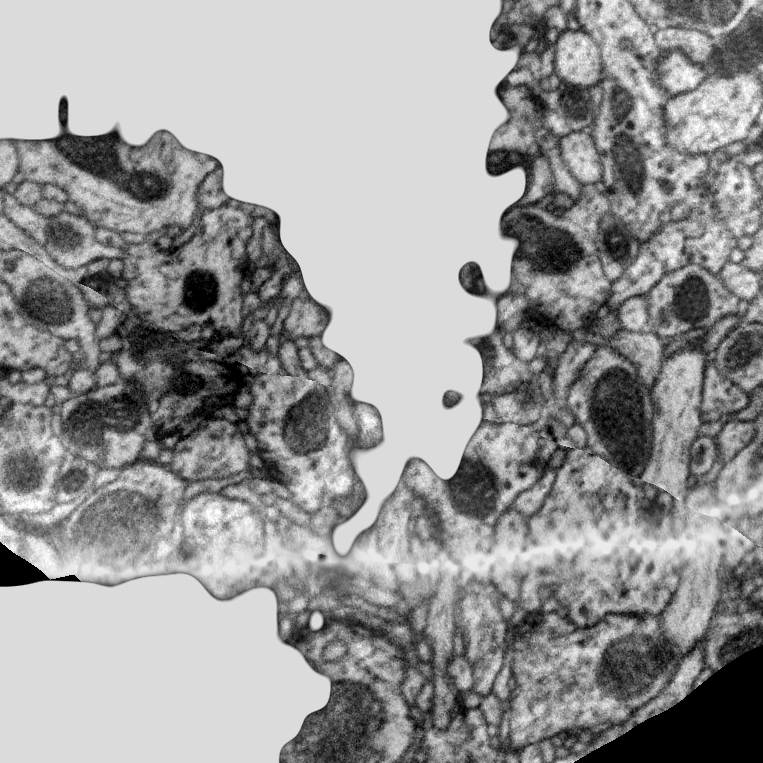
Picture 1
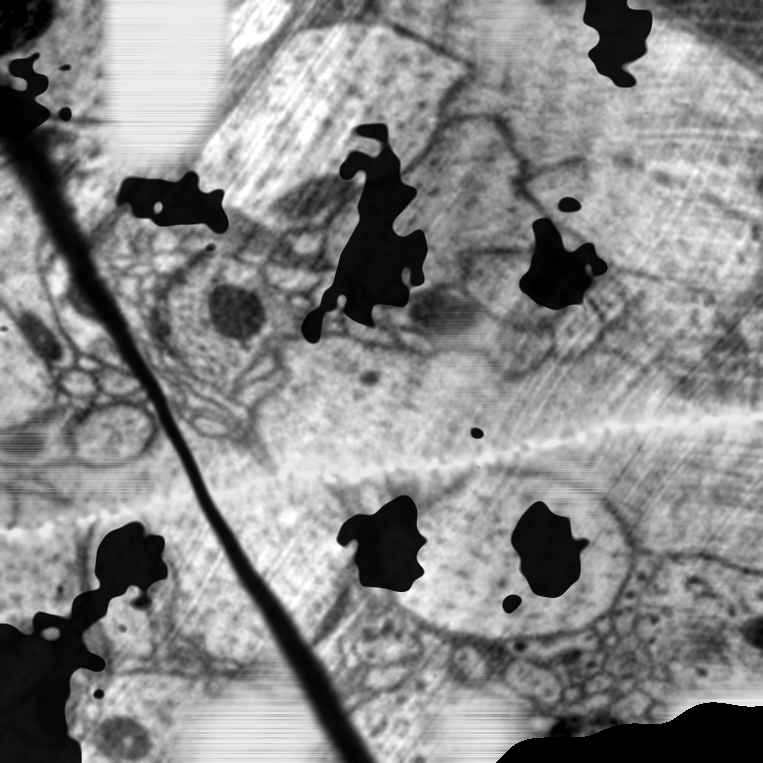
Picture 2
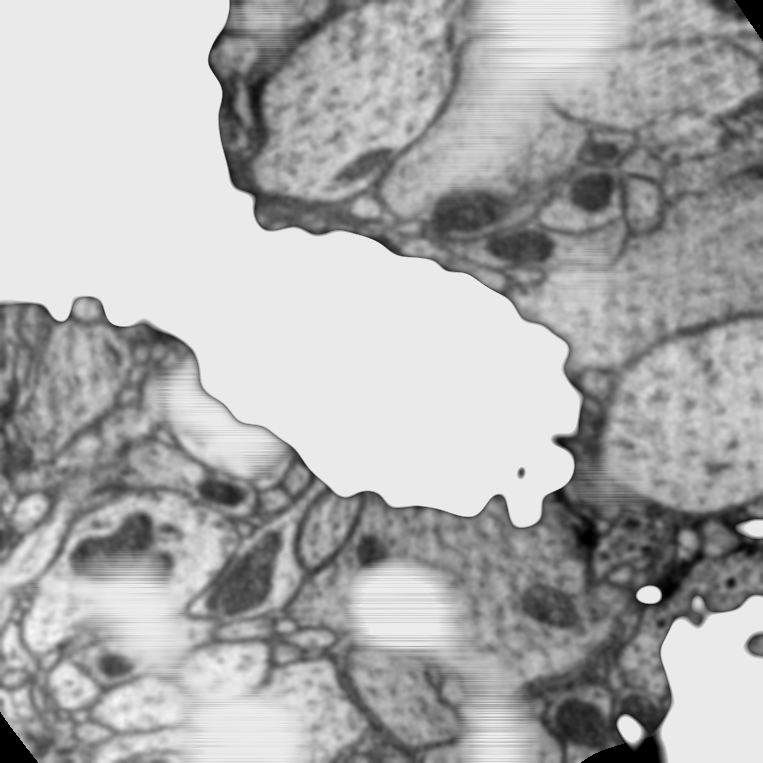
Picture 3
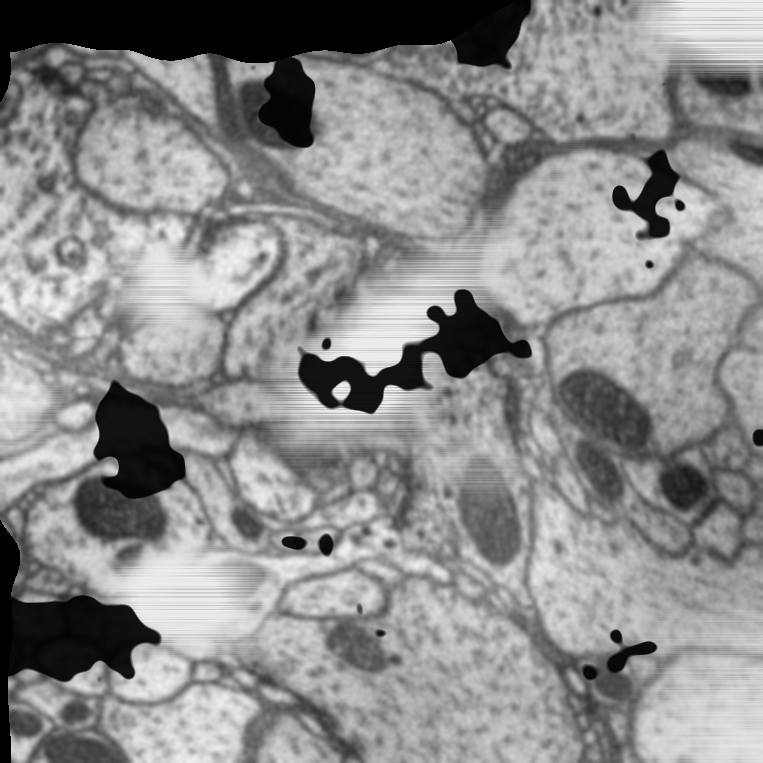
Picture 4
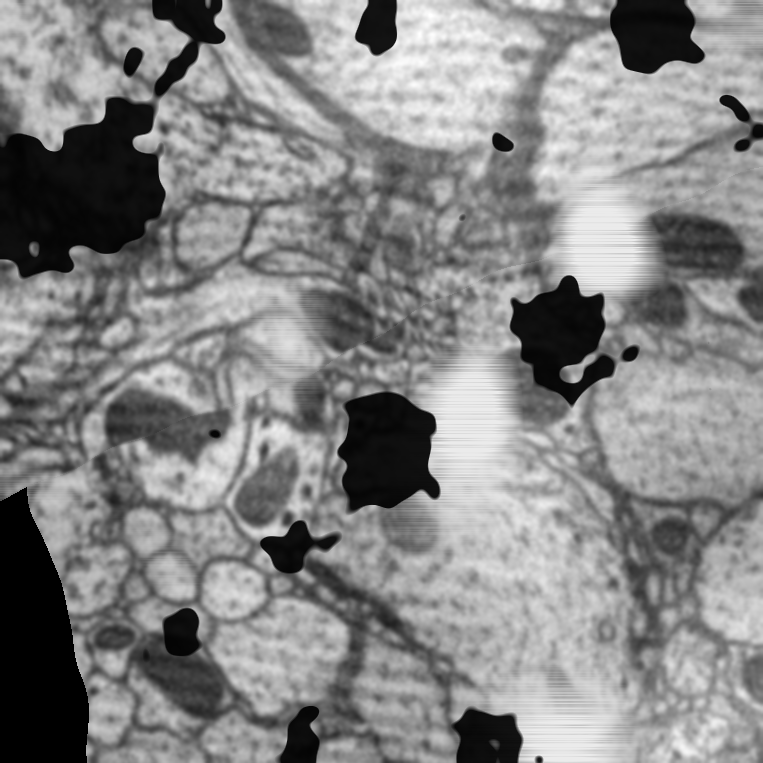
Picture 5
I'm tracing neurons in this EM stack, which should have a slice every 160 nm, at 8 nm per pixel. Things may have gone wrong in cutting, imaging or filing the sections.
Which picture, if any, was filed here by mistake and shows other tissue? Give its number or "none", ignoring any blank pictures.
1

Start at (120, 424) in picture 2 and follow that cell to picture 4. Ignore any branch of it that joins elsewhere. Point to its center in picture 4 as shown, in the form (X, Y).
(352, 594)

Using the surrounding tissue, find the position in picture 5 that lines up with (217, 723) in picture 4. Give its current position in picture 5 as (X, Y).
(283, 636)

